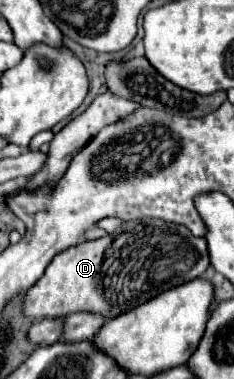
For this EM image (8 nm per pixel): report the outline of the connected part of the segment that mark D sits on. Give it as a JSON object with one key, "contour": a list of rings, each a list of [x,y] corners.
{"contour":[[[155,218],[131,220],[105,238],[87,240],[59,252],[43,278],[27,290],[23,314],[27,318],[65,318],[73,312],[91,312],[115,318],[169,288],[199,278],[209,264],[207,240],[195,238],[185,226]]]}

